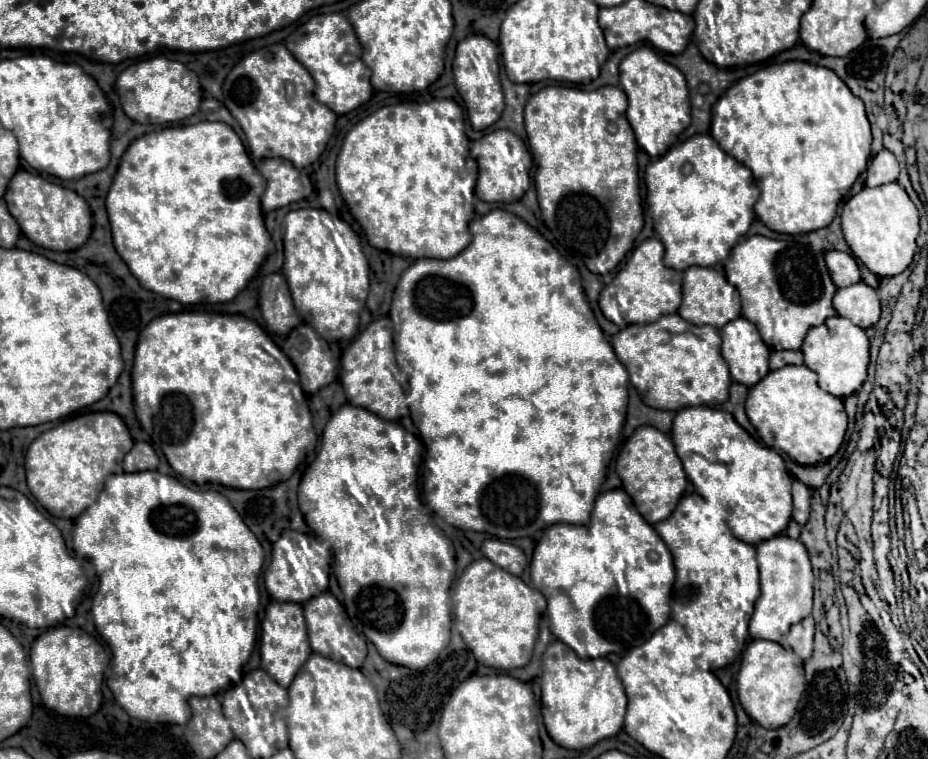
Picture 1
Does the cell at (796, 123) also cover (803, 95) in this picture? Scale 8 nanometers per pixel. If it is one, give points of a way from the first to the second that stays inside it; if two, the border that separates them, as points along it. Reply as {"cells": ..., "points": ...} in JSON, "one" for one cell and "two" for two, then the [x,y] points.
{"cells":"one","points":[[797,109]]}

